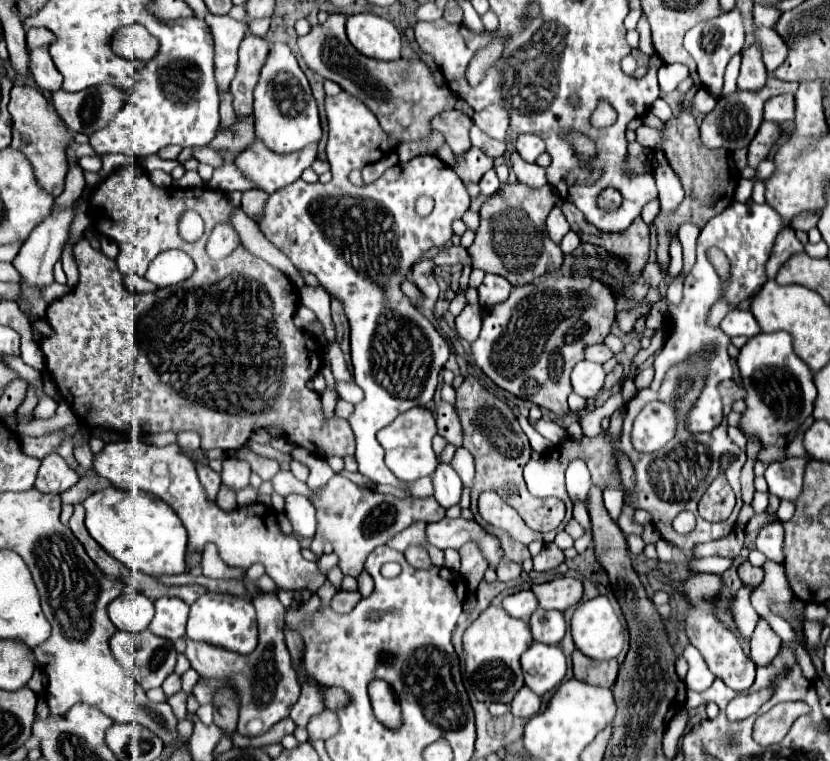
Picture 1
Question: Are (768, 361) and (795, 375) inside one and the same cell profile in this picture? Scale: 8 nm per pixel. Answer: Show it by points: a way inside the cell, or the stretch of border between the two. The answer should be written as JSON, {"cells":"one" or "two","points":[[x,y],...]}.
{"cells":"one","points":[[782,367]]}

